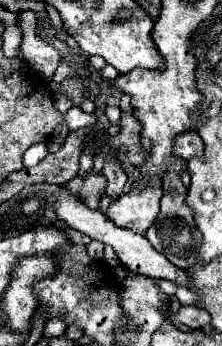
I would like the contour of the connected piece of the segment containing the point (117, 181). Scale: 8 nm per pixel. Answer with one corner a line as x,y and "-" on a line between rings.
108,156
106,162
104,162
104,168
102,168
102,174
106,176
108,180
108,188
106,188
106,194
112,196
112,200
116,200
120,194
122,194
122,188
128,180
128,176
124,174
122,166
118,164
118,160
114,156

